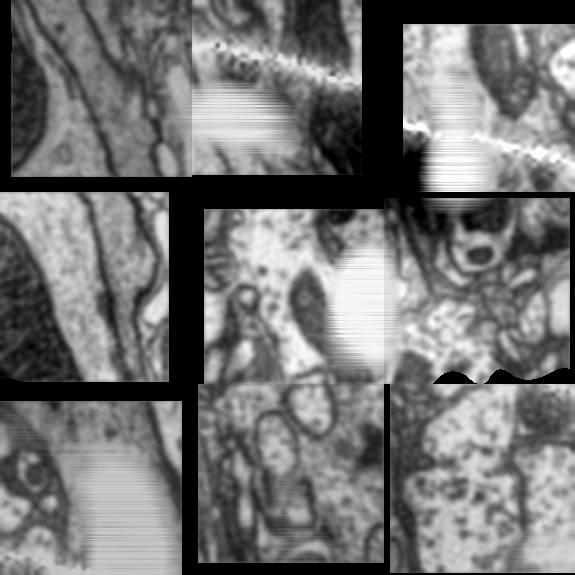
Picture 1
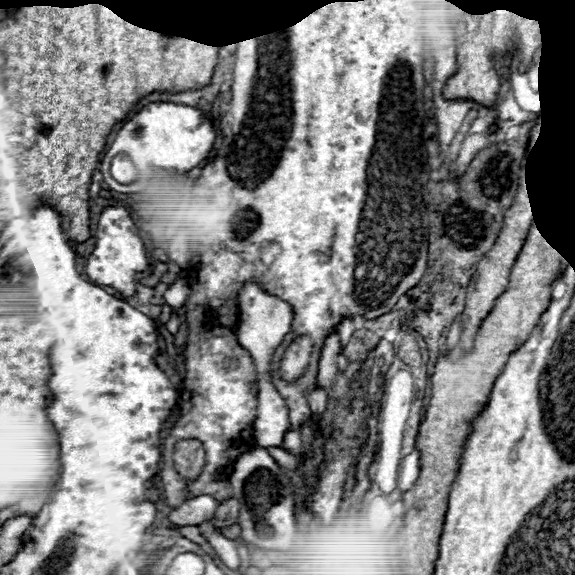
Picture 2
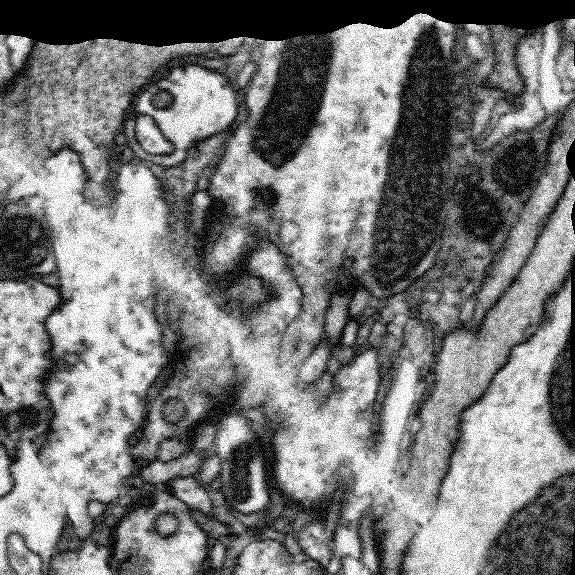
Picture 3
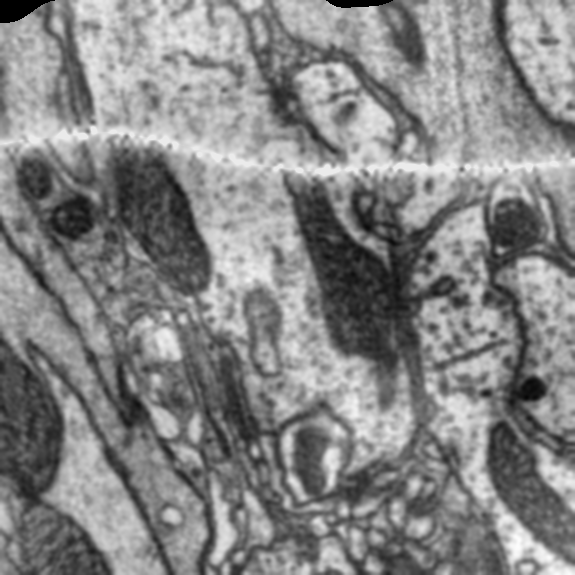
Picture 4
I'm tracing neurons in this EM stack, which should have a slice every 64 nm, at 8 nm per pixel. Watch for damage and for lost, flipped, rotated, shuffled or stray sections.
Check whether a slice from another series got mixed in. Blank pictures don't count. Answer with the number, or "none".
none

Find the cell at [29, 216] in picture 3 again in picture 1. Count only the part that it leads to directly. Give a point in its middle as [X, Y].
[546, 404]

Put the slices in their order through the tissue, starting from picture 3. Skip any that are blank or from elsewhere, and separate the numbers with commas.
3, 2, 1, 4

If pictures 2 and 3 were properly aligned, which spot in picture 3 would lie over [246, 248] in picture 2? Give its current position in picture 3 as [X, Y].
[264, 224]

